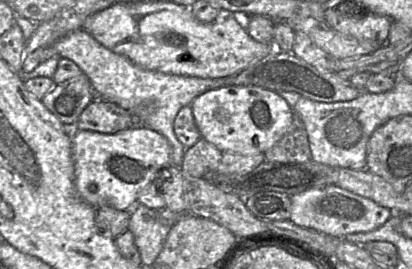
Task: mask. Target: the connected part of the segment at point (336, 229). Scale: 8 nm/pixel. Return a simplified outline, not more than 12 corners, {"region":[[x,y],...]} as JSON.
{"region":[[335,185],[290,196],[289,220],[335,237],[394,213]]}

